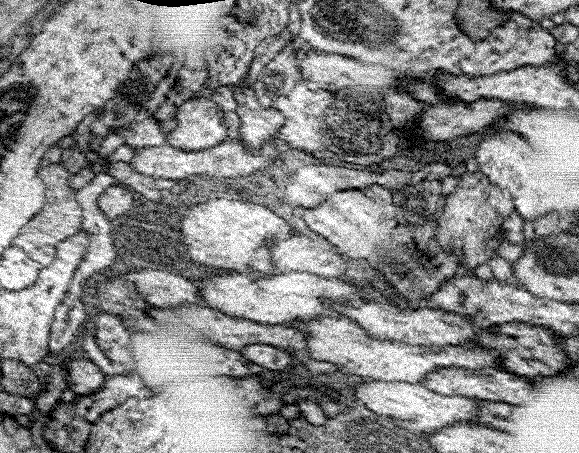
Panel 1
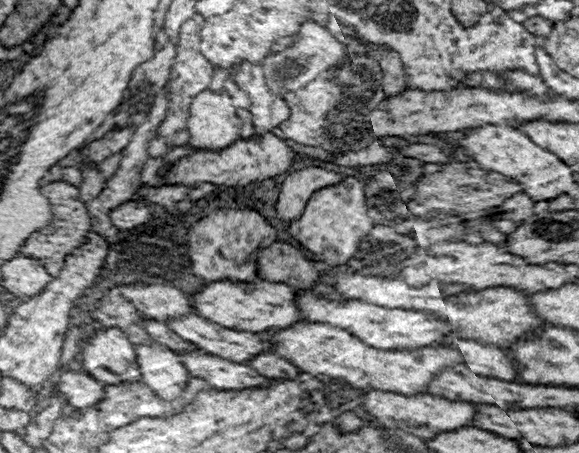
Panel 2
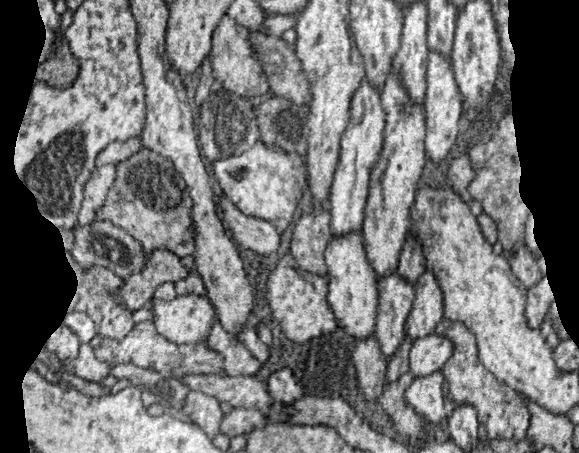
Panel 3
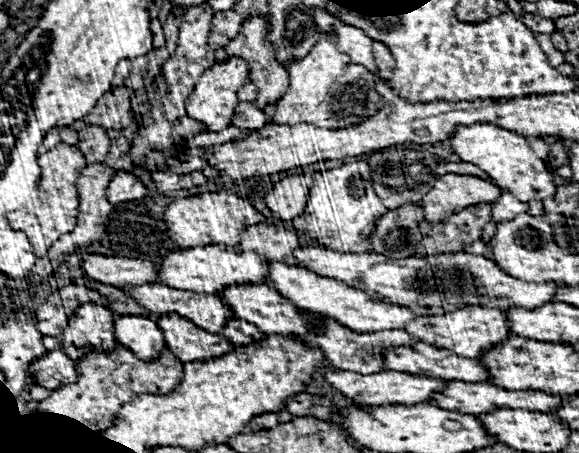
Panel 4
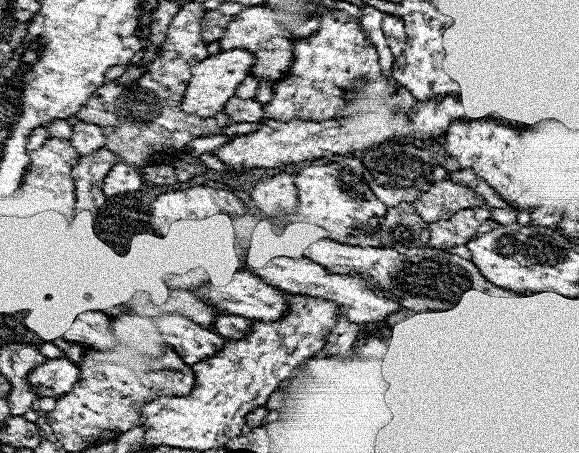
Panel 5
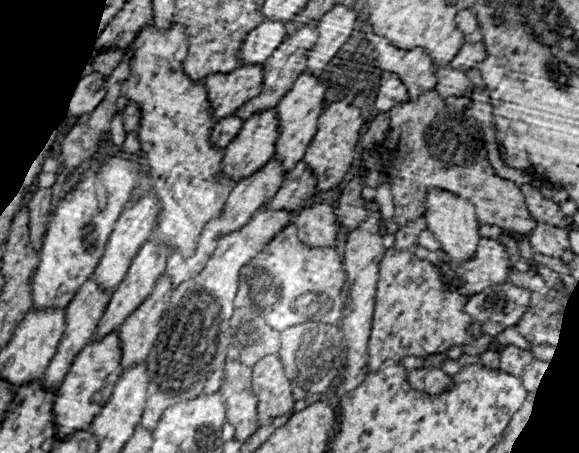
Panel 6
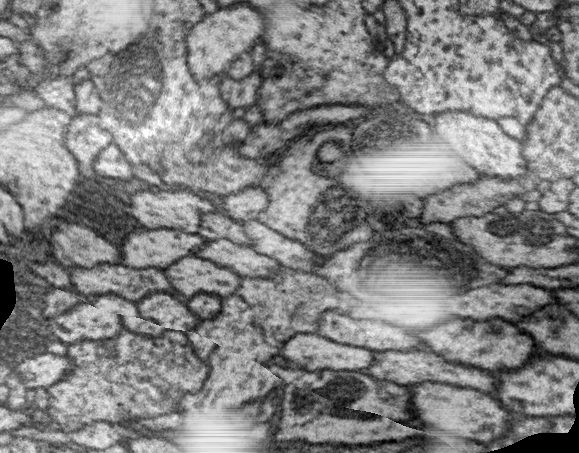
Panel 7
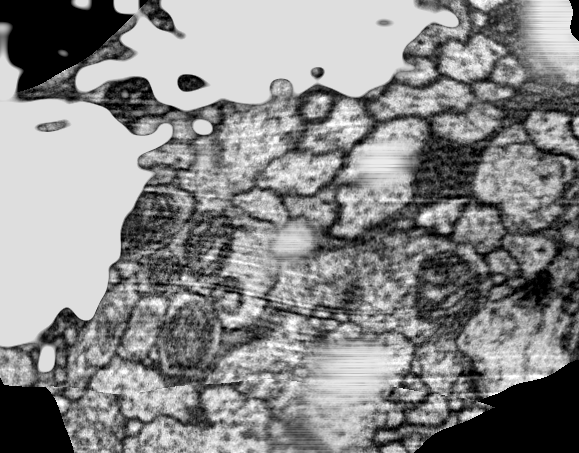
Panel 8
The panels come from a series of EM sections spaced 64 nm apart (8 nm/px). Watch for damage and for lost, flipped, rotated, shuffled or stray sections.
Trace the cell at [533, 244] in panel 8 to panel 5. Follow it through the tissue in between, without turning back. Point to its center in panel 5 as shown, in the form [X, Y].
[60, 128]

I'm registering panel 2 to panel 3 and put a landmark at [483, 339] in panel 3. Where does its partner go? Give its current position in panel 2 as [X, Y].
[170, 422]

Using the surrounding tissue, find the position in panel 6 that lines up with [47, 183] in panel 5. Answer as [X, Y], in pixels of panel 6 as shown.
[414, 18]

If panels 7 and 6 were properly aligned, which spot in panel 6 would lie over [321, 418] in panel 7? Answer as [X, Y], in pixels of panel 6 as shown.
[96, 185]

